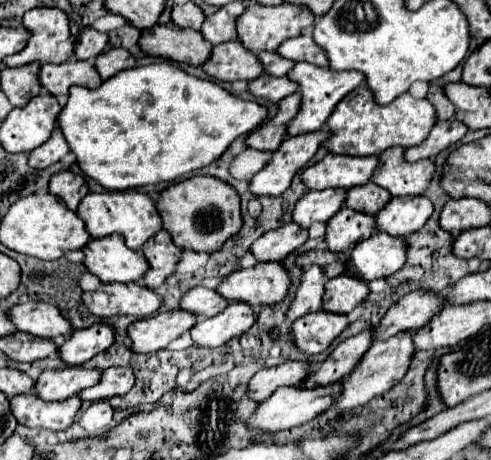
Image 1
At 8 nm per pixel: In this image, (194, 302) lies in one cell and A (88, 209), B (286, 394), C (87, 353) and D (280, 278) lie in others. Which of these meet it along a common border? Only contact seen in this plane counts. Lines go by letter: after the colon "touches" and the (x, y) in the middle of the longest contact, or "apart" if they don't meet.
A: apart
B: apart
C: apart
D: touches (223, 296)

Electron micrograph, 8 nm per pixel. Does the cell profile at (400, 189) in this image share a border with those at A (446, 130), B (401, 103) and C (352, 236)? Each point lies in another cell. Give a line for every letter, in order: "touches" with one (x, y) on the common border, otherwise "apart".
A: touches (414, 161)
B: touches (392, 146)
C: apart

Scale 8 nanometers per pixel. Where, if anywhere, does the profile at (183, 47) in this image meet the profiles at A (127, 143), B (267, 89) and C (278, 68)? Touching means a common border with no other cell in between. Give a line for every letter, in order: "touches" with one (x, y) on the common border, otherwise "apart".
A: touches (169, 60)
B: apart
C: apart

